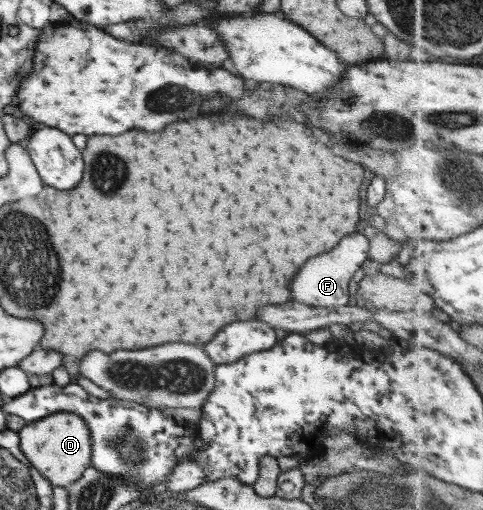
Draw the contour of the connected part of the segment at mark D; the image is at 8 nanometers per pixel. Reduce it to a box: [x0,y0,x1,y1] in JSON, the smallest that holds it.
[18,412,92,487]

